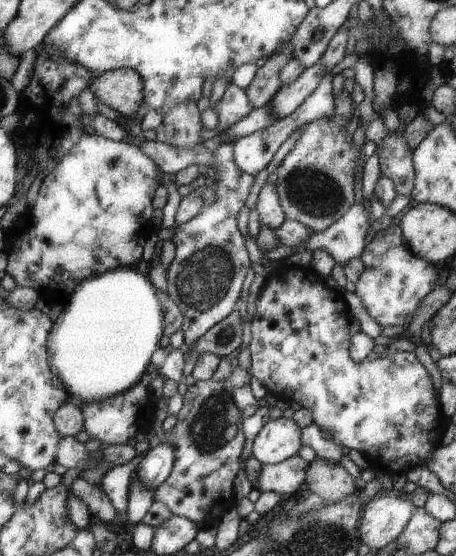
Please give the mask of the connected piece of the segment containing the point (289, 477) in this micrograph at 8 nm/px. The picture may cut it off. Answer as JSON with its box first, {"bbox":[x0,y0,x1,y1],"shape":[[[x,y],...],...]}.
{"bbox":[253,453,309,495],"shape":[[[298,453],[279,463],[265,464],[253,488],[260,492],[275,491],[280,495],[291,495],[305,482],[307,467],[309,462]]]}

